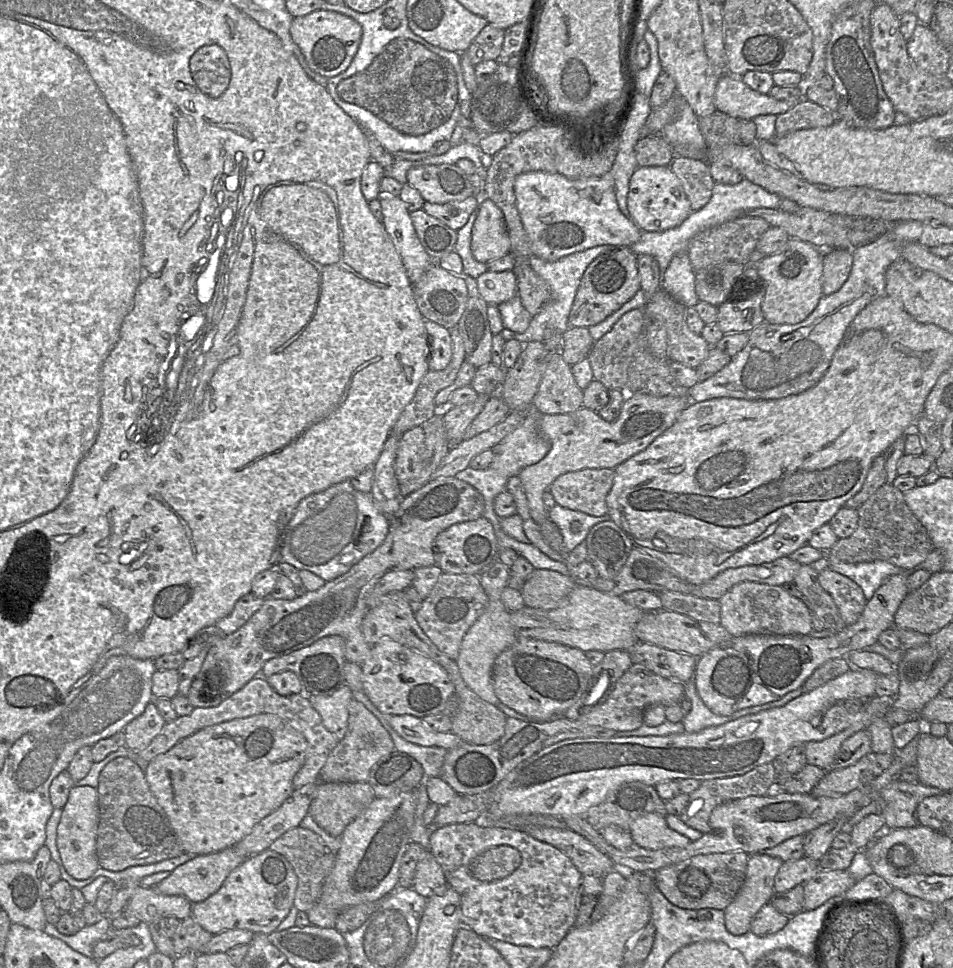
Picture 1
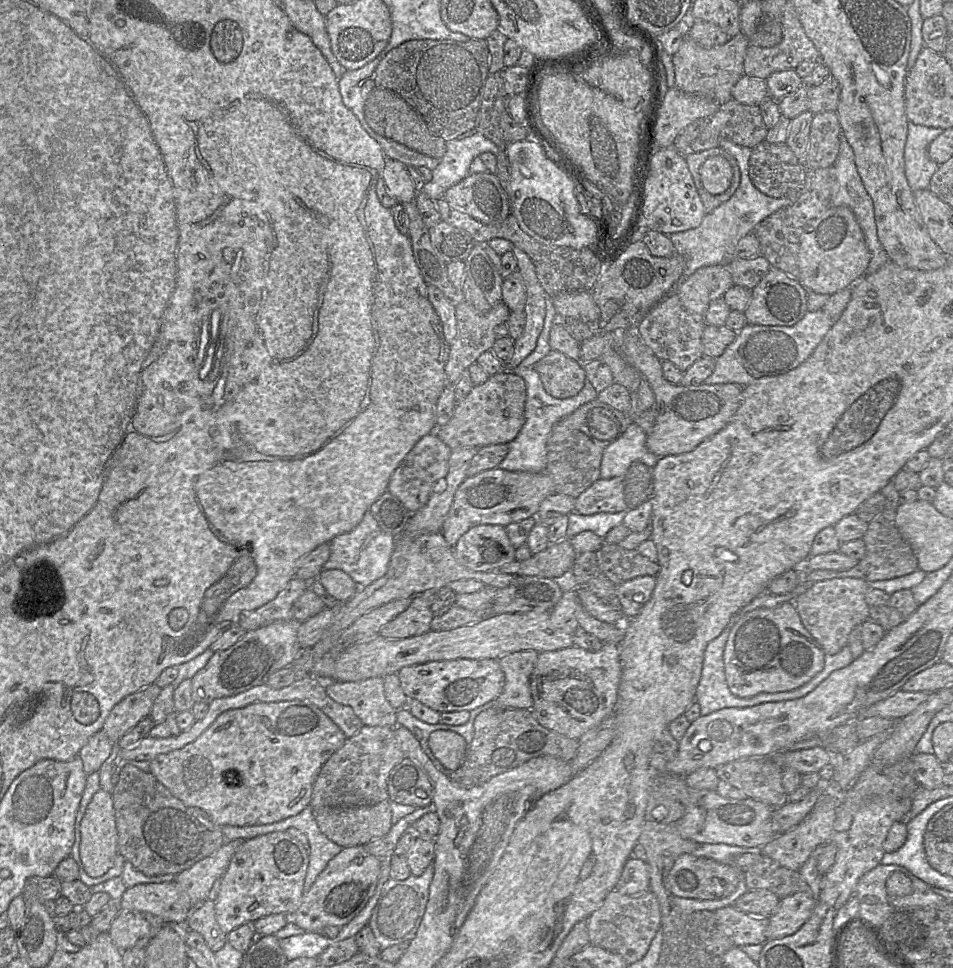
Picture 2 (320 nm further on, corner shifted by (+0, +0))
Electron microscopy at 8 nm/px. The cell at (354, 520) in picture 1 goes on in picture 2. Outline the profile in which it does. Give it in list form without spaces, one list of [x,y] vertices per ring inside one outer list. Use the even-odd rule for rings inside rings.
[[[368,510],[362,521],[350,532],[334,537],[330,542],[330,556],[323,569],[339,569],[347,573],[358,587],[365,587],[378,580],[388,570],[396,538],[384,532]]]

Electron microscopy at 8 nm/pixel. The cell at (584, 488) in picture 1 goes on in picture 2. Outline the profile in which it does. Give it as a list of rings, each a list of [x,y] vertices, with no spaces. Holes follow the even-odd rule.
[[[624,478],[598,479],[575,498],[574,510],[582,515],[629,510],[625,502]]]

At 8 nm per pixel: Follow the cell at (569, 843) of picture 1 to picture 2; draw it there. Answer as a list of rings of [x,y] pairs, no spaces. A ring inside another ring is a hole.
[[[629,857],[614,890],[628,896],[649,891],[650,874],[647,863],[642,859]]]

